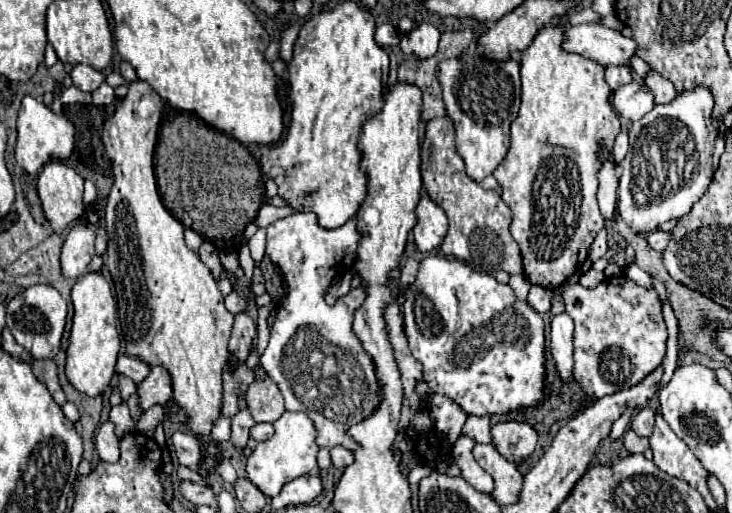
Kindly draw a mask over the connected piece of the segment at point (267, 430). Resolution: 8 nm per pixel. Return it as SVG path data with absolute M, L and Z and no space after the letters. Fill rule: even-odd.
M256 423L250 431L250 437L254 437L256 441L266 441L274 435L274 425L272 423Z

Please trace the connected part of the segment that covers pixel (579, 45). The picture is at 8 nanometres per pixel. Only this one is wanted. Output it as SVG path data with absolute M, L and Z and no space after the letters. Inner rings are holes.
M584 23L566 27L562 49L608 67L626 65L634 55L636 43L634 39L626 39L620 31L608 29L602 23Z

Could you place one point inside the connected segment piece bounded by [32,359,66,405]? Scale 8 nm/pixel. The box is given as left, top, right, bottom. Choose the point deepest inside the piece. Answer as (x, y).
(45, 369)

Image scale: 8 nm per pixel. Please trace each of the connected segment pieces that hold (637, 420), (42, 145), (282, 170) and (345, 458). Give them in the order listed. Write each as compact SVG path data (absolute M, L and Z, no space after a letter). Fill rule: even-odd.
M644 407L632 417L632 431L640 437L650 437L654 431L654 419L656 419L656 409L654 407Z
M26 95L18 111L18 141L14 149L16 163L28 175L36 175L44 163L66 161L72 149L74 149L74 125L66 117L52 113L52 109L48 109L42 101Z
M344 1L332 11L322 11L304 23L294 45L294 59L288 63L290 71L290 125L286 139L280 147L272 147L262 159L262 171L270 175L278 185L278 195L294 211L316 213L318 225L324 229L336 229L350 221L364 195L366 195L366 177L358 169L360 153L356 149L356 139L362 123L376 115L384 103L384 85L388 79L388 55L374 41L374 19L370 11L360 7L354 1Z
M342 445L330 449L330 459L332 459L332 465L338 467L338 469L344 469L346 465L350 465L354 461L354 457L350 455L350 451L346 447L342 447Z

